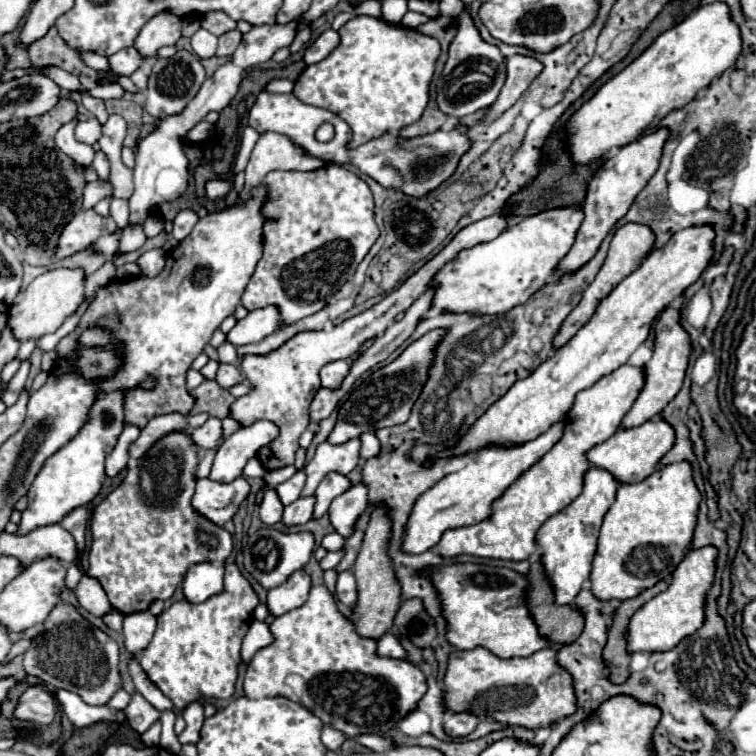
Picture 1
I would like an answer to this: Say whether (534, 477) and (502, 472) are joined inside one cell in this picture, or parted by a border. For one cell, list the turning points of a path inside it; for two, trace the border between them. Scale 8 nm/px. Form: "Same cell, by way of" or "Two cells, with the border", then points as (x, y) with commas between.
Two cells, with the border (479, 522), (482, 519), (488, 518), (492, 501), (499, 498), (524, 471), (529, 470), (533, 464), (536, 464), (547, 454), (559, 442), (563, 431)

